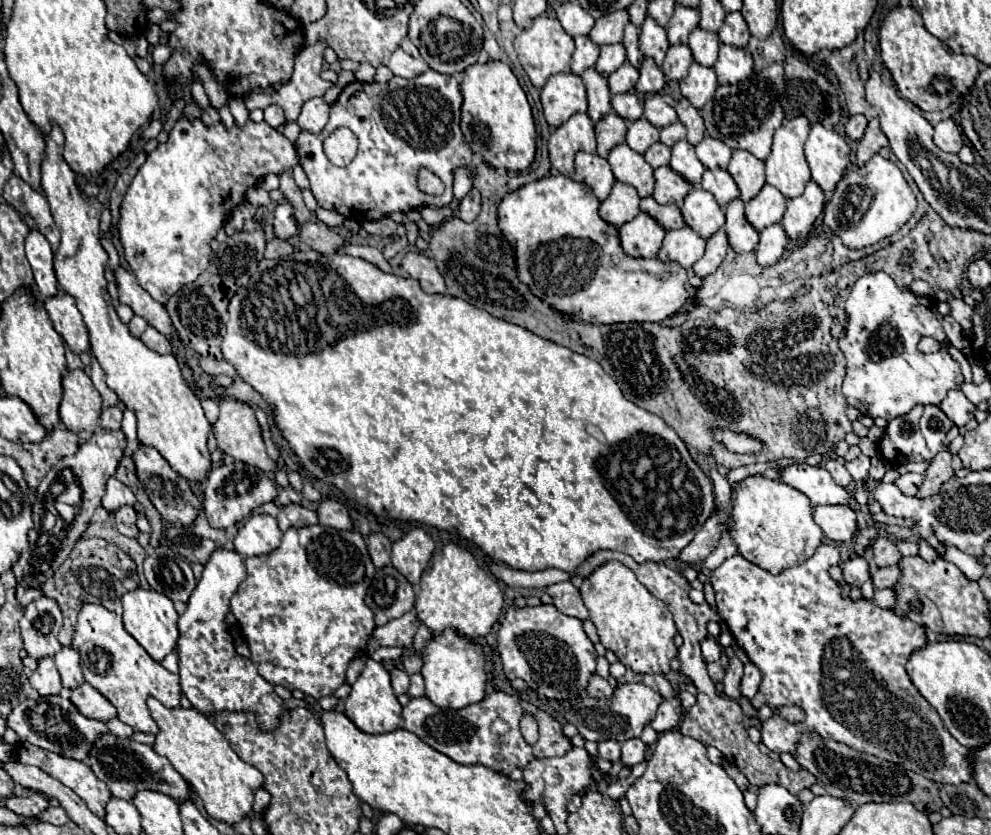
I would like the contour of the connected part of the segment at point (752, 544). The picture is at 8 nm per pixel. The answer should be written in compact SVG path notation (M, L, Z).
M751 474L733 484L733 492L735 496L731 506L729 534L737 546L737 552L745 560L777 574L813 556L813 552L821 544L823 532L813 522L813 506L803 492L783 482L769 480L763 474Z

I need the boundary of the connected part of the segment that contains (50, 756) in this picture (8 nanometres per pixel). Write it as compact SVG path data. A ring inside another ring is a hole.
M21 742L17 746L17 760L23 764L39 766L43 772L71 788L95 816L103 818L105 804L109 802L111 792L107 784L101 782L85 762L71 760L55 752L47 752L43 748L35 748L27 742Z

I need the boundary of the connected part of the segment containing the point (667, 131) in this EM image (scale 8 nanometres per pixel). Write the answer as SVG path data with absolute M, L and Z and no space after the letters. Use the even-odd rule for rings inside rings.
M673 122L665 128L661 128L661 142L667 144L667 146L673 146L677 140L683 140L685 138L685 126L681 122Z

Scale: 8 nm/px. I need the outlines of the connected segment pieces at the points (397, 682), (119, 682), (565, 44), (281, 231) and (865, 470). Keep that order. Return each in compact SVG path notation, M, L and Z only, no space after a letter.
M393 668L391 670L391 686L395 690L395 694L407 694L409 690L409 674L401 668Z
M83 604L71 646L81 654L85 680L117 708L117 718L129 724L135 732L145 732L153 736L159 732L155 720L147 710L147 698L157 698L167 708L179 706L179 700L183 696L179 676L155 662L139 646L139 642L125 632L119 614L109 612L99 604Z
M537 16L531 24L531 28L523 30L517 38L515 38L515 50L519 54L519 62L523 66L523 70L529 74L533 86L541 88L547 78L551 74L557 72L569 72L569 64L571 64L571 54L575 50L575 42L573 38L563 30L563 26L559 24L557 18L549 18L549 16Z
M279 204L273 218L273 234L279 240L289 240L297 234L297 222L293 216L293 208L289 204Z
M861 454L859 458L855 458L855 460L851 460L851 462L845 462L845 468L849 470L849 474L855 478L855 480L865 480L867 478L867 474L869 474L869 456L865 456L865 454Z

